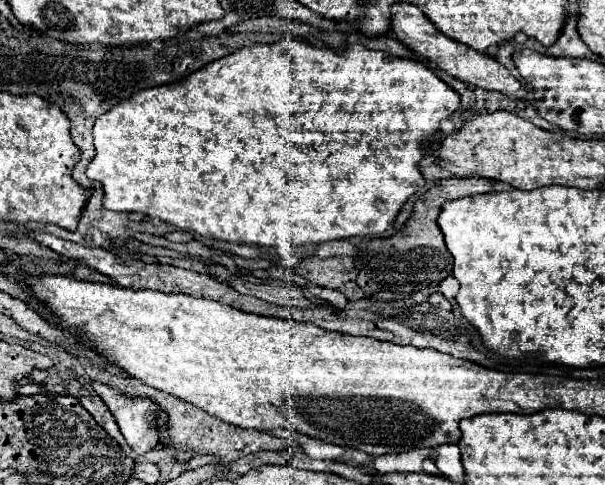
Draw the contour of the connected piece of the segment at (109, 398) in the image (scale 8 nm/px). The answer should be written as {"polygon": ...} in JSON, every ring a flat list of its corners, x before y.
{"polygon":[[92,381,92,387,114,415,130,449,142,455,160,443,156,421,160,405,156,401,146,397,128,397,126,393,98,381]]}

